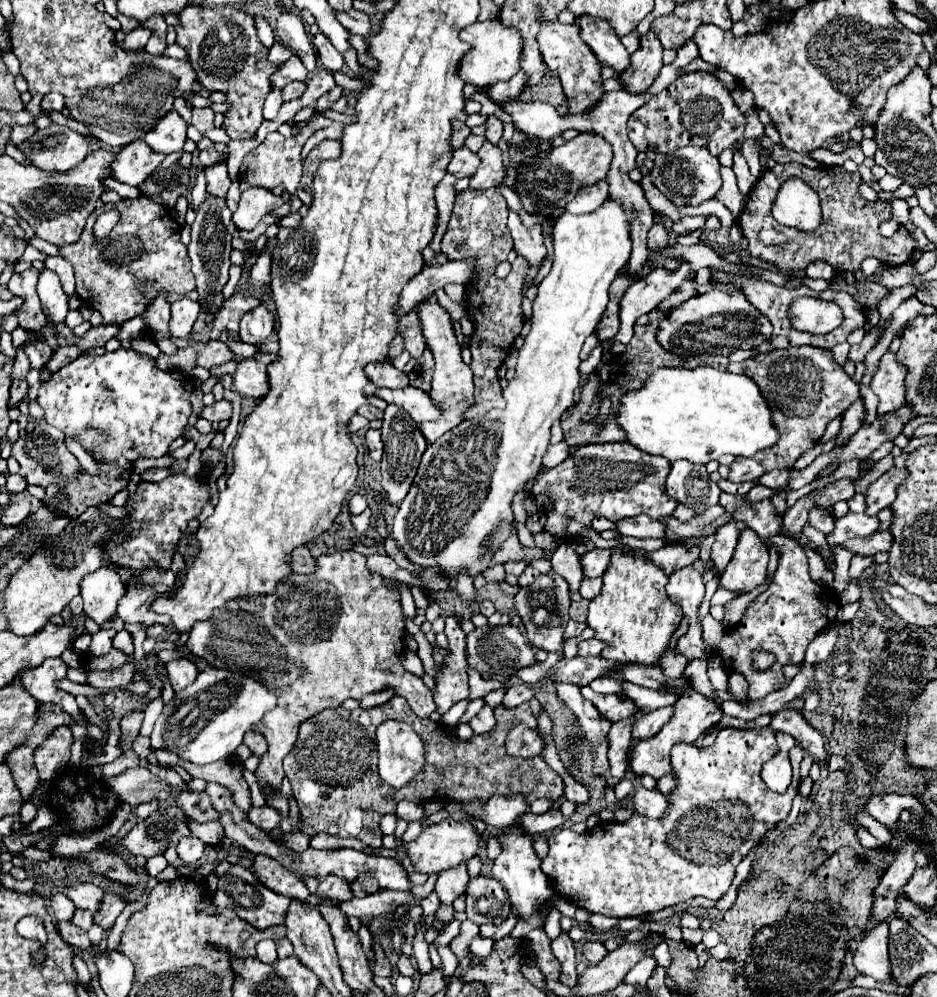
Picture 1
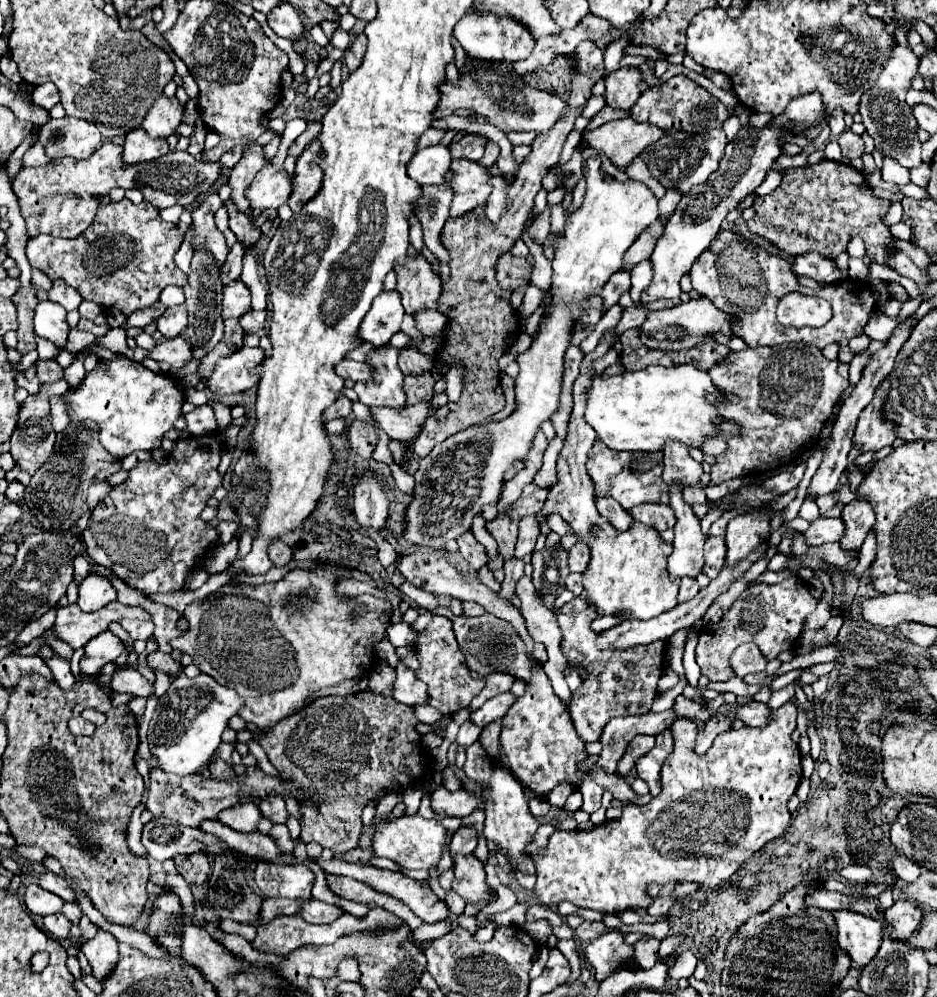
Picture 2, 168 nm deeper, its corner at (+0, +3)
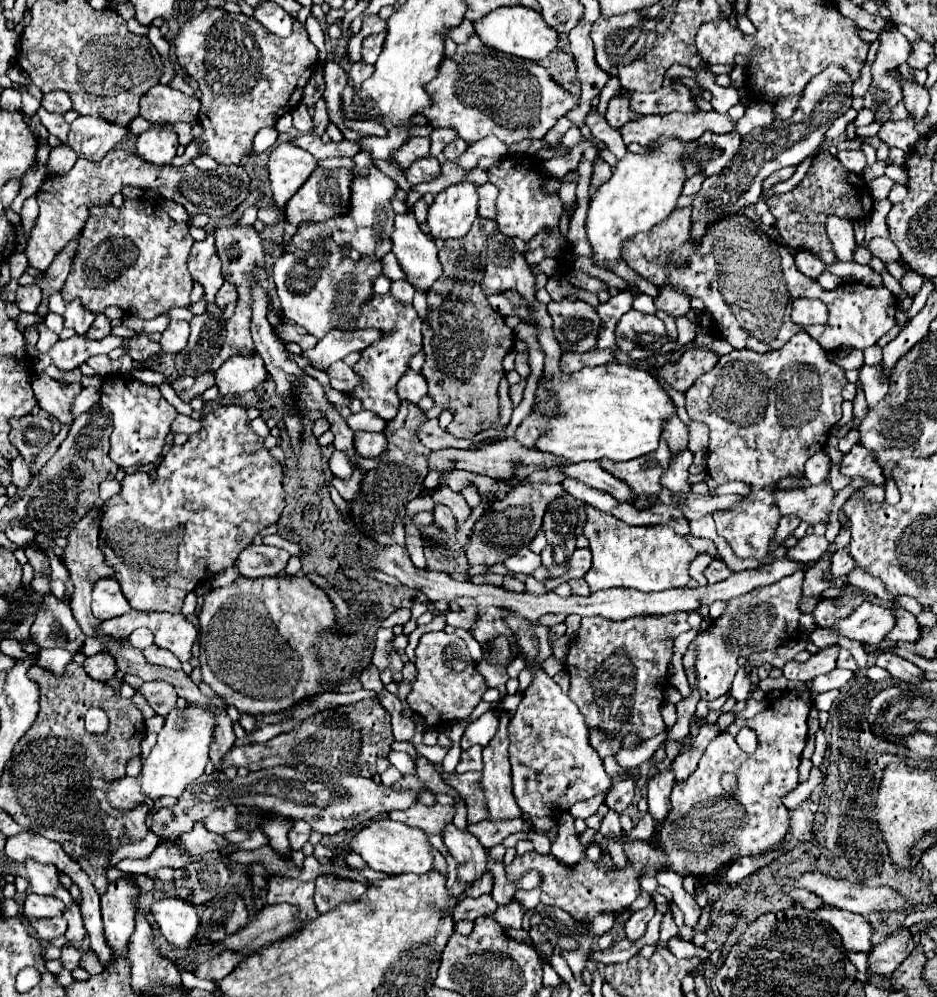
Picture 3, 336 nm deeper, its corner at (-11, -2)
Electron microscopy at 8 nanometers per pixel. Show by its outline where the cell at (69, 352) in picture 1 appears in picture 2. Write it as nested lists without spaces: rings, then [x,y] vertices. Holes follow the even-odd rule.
[[[75,327],[69,333],[69,341],[67,341],[65,349],[71,353],[77,353],[77,351],[83,351],[85,347],[89,347],[93,341],[95,341],[95,335],[91,331],[81,331]]]

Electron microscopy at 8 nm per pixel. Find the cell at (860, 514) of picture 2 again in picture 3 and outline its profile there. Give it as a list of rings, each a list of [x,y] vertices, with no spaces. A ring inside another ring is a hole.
[[[844,546],[842,550],[838,550],[838,552],[832,556],[832,576],[834,576],[834,578],[840,578],[840,576],[850,574],[850,572],[854,570],[854,566],[856,566],[856,562],[854,562],[848,546]]]

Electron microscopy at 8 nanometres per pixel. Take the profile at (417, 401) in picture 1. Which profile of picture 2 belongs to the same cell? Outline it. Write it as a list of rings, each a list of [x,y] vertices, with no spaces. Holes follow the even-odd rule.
[[[391,345],[375,347],[367,353],[365,363],[373,369],[373,377],[365,383],[355,383],[355,393],[361,403],[367,407],[385,405],[385,407],[405,407],[403,393],[403,375],[397,367],[399,349]]]

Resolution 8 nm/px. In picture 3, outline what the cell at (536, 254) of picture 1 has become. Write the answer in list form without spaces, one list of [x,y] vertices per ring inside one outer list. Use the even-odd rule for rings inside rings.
[[[486,182],[480,186],[480,216],[496,218],[496,198],[498,190],[494,184]]]

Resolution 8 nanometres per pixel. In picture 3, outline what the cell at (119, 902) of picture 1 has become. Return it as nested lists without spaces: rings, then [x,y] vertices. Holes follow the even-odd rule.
[[[88,948],[88,950],[82,954],[82,962],[80,962],[80,966],[86,968],[90,974],[100,974],[100,972],[104,970],[102,962],[98,960],[98,956],[96,956],[96,952],[94,952],[92,948]]]

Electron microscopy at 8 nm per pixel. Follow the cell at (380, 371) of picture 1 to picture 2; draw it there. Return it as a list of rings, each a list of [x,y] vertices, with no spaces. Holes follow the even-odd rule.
[[[339,361],[335,365],[335,373],[343,379],[351,381],[369,381],[371,379],[371,367],[367,363],[357,363],[357,361]]]

